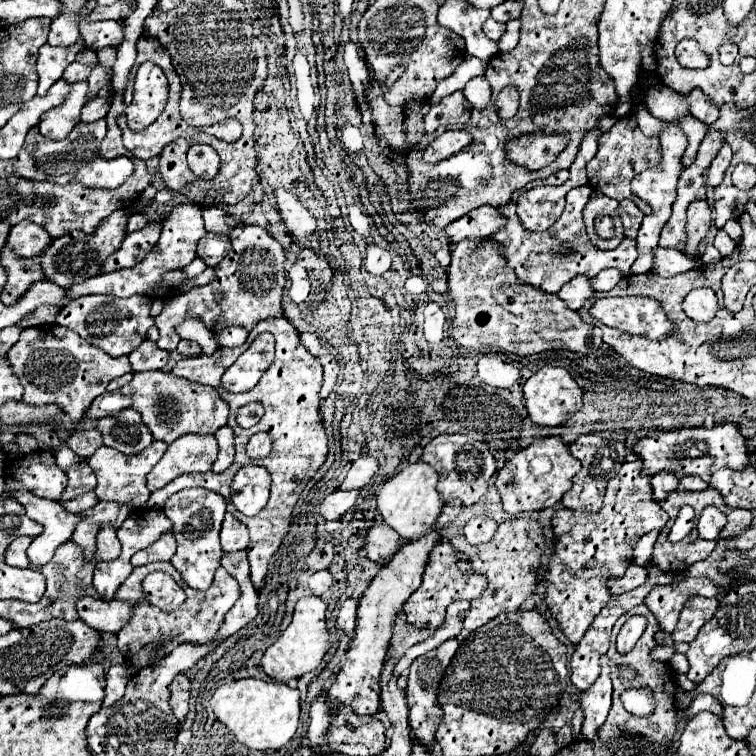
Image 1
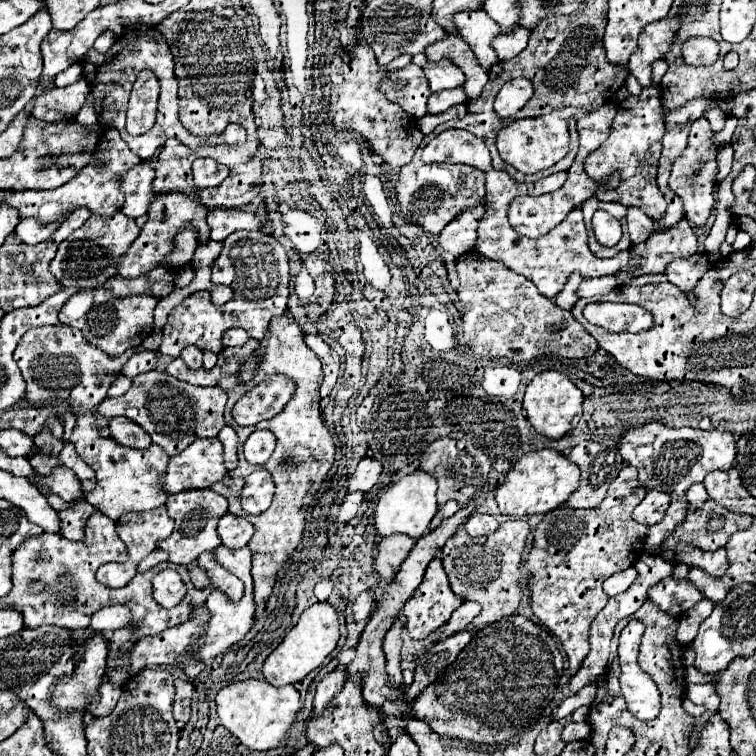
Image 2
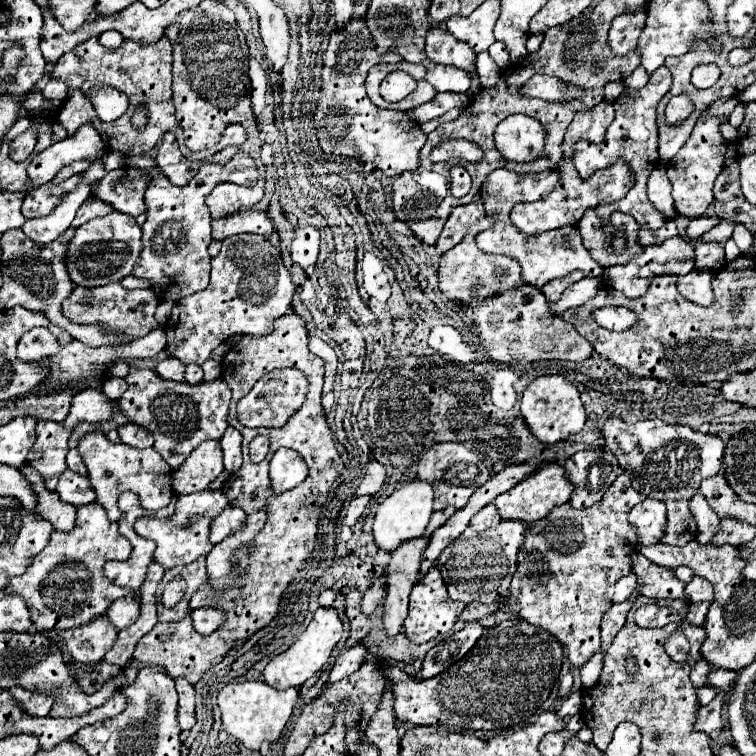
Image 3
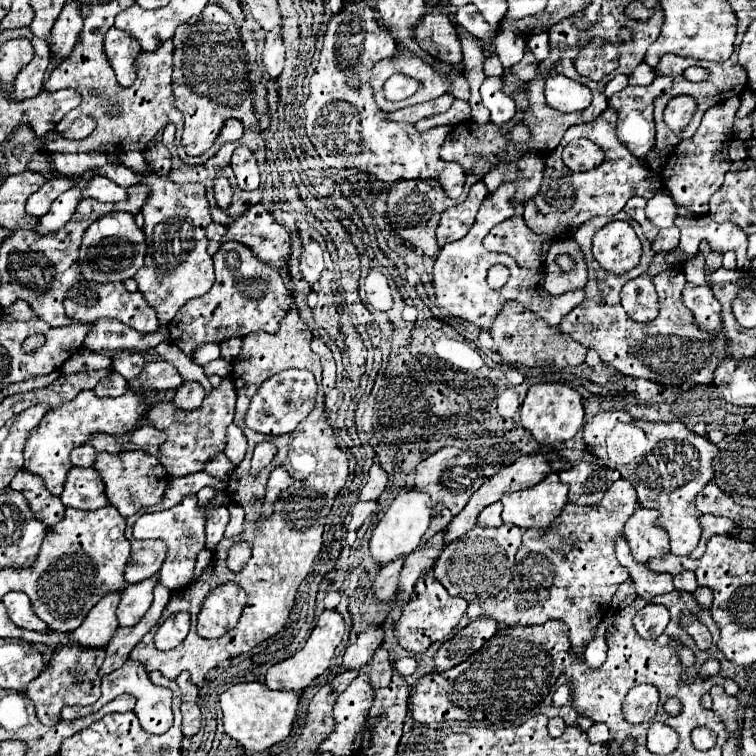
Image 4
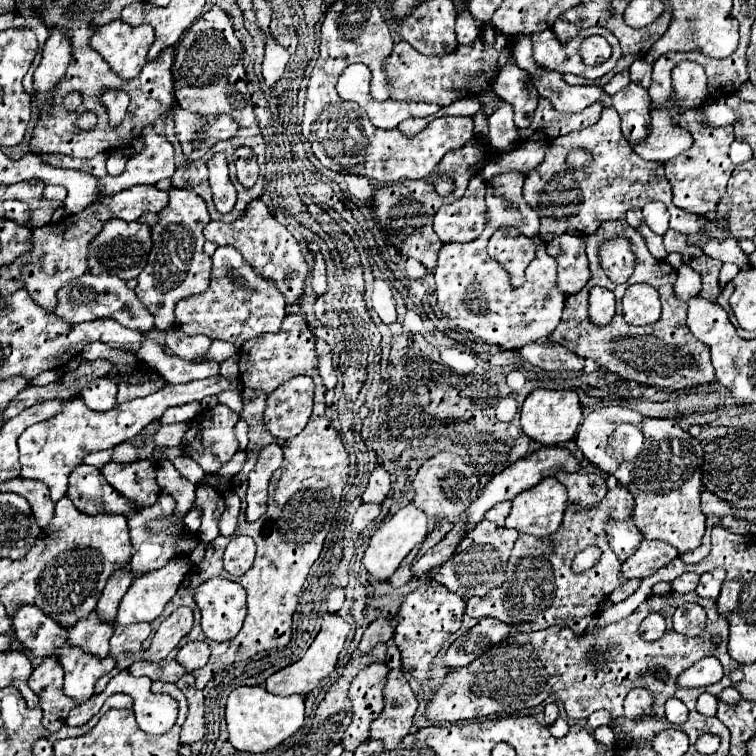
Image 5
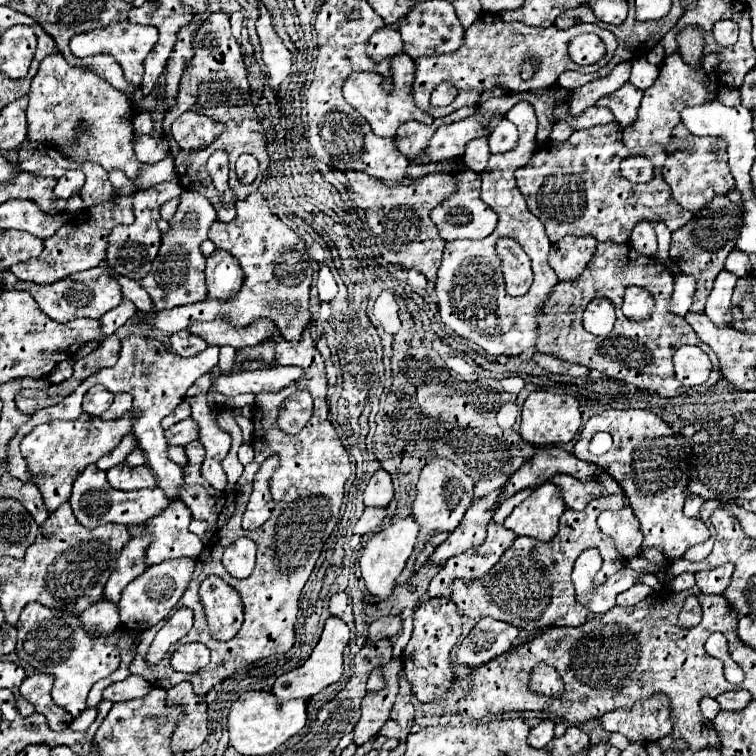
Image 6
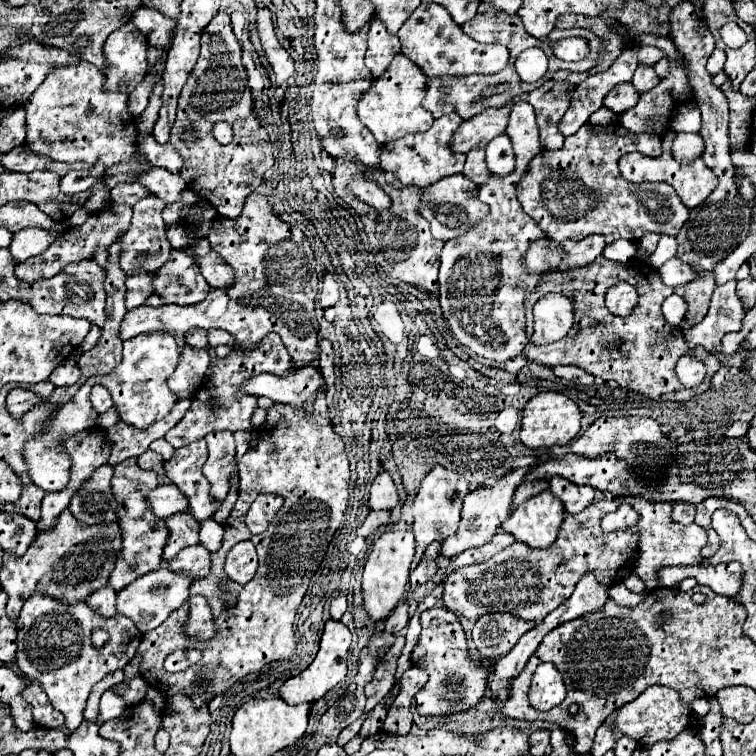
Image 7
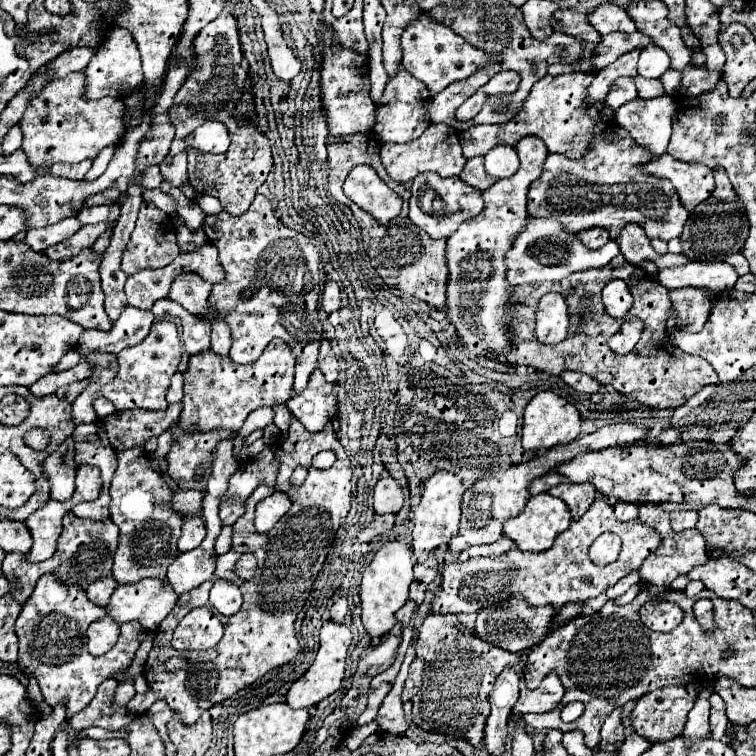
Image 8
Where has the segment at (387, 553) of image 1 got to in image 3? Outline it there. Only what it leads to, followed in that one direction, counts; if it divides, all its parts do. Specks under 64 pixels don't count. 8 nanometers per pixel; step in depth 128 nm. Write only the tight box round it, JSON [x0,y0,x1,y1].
[384,538,428,636]

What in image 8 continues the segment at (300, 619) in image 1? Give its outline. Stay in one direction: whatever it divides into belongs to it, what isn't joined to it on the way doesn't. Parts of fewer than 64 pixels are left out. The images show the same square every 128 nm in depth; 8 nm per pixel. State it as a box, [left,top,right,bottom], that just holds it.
[286,620,352,708]

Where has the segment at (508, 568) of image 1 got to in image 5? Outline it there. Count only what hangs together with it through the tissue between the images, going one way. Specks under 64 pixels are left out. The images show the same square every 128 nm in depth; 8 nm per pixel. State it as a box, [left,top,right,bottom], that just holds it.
[434,520,518,596]

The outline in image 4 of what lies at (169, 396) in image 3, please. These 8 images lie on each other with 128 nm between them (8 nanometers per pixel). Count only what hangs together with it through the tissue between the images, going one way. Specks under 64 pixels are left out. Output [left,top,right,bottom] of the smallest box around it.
[112,350,236,476]

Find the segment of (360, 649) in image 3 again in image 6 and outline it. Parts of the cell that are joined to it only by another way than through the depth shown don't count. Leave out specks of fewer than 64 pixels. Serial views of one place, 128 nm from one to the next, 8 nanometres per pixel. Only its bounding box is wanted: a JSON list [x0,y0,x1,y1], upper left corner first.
[368,616,402,642]

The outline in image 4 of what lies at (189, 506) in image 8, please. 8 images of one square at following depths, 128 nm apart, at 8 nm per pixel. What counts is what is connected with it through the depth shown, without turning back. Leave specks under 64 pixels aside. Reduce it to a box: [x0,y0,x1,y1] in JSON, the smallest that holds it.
[60,466,110,510]

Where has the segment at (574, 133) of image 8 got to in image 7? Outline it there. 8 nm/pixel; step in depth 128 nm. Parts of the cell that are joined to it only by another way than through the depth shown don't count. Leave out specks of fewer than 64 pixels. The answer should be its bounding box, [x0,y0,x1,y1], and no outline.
[452,79,576,154]

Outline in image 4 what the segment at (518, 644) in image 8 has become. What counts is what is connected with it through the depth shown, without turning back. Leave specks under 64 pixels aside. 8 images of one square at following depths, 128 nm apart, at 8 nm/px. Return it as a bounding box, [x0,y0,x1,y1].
[434,618,498,672]

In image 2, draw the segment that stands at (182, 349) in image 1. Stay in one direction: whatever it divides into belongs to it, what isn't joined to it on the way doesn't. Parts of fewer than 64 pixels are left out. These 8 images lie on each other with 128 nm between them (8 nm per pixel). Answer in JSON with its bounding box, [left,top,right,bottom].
[182,346,202,370]

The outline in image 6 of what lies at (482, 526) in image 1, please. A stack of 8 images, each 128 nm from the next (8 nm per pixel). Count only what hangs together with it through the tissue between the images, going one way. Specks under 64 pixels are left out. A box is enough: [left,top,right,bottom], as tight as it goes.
[494,488,534,524]

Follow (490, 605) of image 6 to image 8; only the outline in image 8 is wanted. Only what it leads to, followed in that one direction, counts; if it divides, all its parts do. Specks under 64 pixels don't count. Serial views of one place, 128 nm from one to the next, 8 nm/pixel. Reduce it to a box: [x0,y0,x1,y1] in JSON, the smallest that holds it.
[430,498,662,614]

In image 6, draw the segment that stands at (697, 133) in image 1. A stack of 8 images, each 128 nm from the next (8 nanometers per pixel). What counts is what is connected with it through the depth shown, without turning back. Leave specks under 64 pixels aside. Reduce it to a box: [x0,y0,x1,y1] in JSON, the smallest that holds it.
[662,136,734,212]

